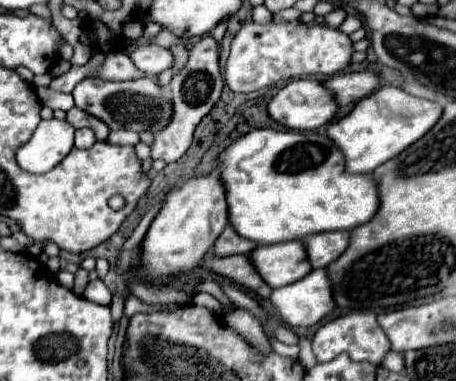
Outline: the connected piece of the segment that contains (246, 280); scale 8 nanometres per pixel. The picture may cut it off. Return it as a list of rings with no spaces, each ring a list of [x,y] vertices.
[[[229,255],[229,257],[211,257],[205,259],[205,269],[211,269],[227,279],[233,279],[245,289],[251,289],[257,293],[259,299],[267,299],[271,295],[271,287],[263,283],[261,275],[255,271],[249,255]]]

